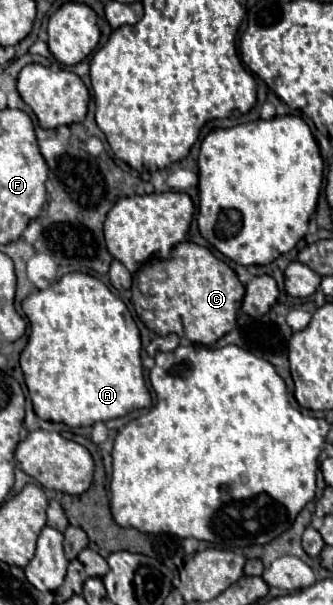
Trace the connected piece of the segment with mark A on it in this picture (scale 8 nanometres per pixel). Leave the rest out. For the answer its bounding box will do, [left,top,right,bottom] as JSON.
[21,273,151,427]

